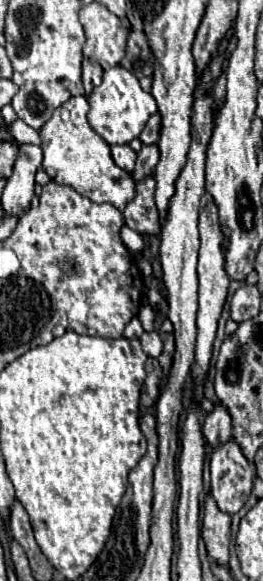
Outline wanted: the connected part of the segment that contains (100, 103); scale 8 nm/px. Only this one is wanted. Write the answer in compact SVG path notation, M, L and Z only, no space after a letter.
M117 65L103 73L103 83L93 89L87 97L91 111L89 111L89 125L109 143L131 143L131 139L139 137L147 119L157 111L157 103L151 93L145 93L137 81L137 77L127 71L125 67Z

